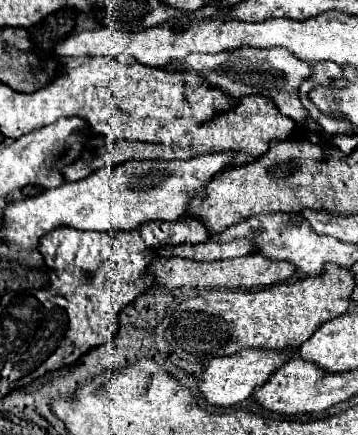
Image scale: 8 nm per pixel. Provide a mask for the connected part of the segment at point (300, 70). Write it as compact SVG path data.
M272 47L272 49L238 49L236 53L217 53L217 54L190 54L184 65L164 65L164 71L178 71L178 73L196 73L204 81L208 81L212 87L220 89L228 97L240 99L244 95L252 93L262 93L262 95L272 95L276 107L294 119L296 123L304 123L308 119L308 111L300 105L298 99L298 87L302 79L310 77L312 67L288 49Z

